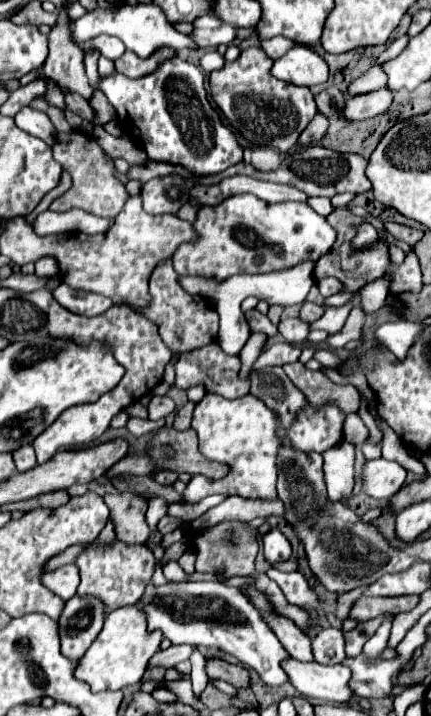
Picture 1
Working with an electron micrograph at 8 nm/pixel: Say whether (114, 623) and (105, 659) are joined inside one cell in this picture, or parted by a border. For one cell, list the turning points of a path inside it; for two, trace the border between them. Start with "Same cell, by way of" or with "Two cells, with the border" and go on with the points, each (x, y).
Same cell, by way of (104, 649)

